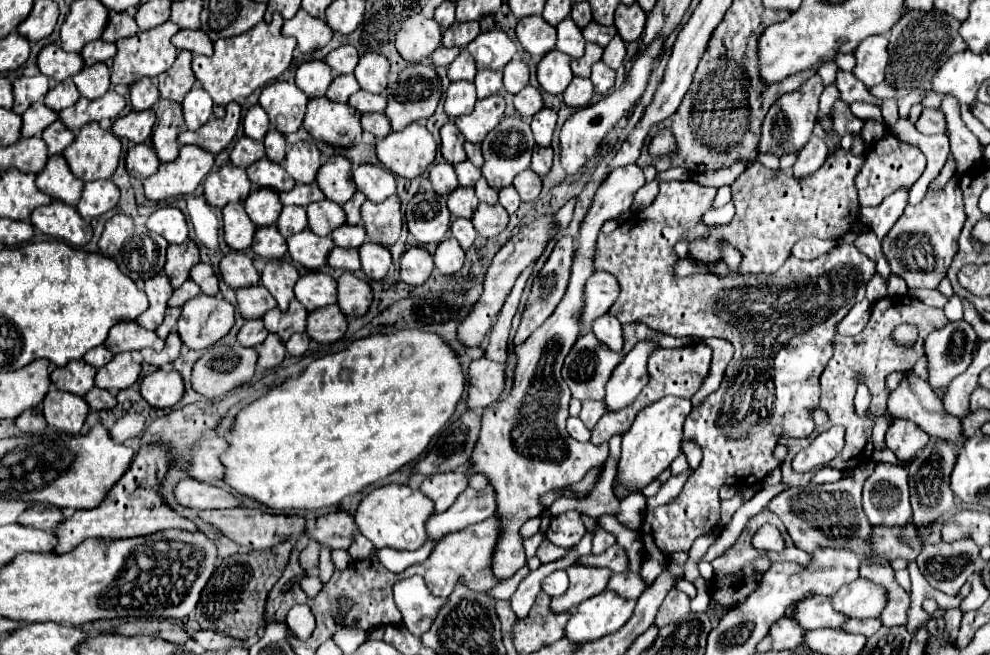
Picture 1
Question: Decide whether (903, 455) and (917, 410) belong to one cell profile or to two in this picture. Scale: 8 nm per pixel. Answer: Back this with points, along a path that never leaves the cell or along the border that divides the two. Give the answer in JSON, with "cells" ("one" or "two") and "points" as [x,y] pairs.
{"cells":"two","points":[[895,418],[906,418],[917,423],[928,435],[932,436],[932,439]]}

